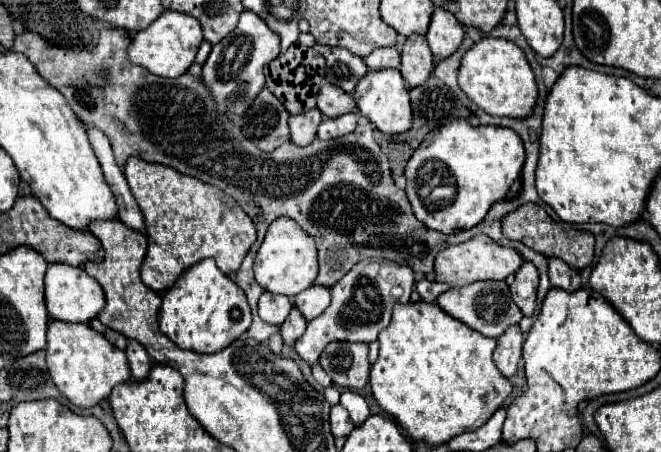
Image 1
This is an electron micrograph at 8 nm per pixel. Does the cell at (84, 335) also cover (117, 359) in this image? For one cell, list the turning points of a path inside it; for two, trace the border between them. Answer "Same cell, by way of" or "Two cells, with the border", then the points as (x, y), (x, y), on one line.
Same cell, by way of (105, 364)

